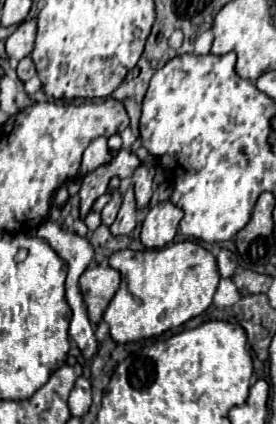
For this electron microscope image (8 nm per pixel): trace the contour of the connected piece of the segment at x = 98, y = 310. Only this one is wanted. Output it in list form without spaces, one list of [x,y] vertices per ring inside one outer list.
[[[94,265],[80,277],[80,291],[88,307],[88,317],[98,323],[120,287],[120,273],[108,265]]]

